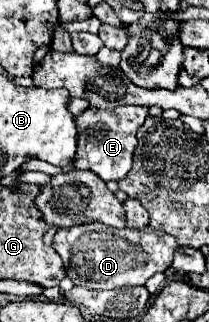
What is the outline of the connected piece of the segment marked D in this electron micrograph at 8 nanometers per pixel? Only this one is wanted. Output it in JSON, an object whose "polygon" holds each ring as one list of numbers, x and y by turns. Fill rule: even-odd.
{"polygon":[[91,222,73,228,59,228,53,248,61,256,63,264,67,264,67,276,75,286,89,290,115,290,143,286,153,274,167,272,167,268,173,264,177,242,170,234,151,228,113,230,105,224]]}

